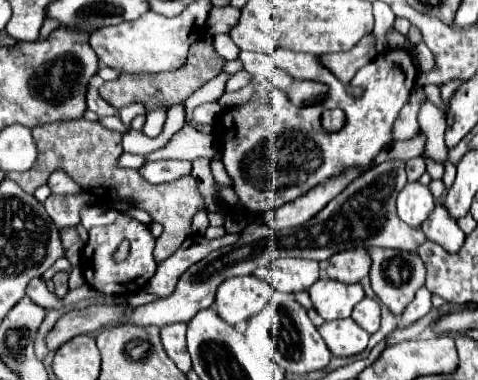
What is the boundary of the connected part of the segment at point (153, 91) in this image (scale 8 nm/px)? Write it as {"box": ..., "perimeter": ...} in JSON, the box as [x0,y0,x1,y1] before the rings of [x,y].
{"box":[99,37,225,111],"perimeter":[[[205,37],[193,43],[189,49],[189,59],[185,61],[183,69],[171,71],[171,73],[161,73],[161,75],[119,75],[115,81],[107,81],[99,87],[99,95],[113,107],[121,109],[131,103],[145,103],[149,111],[157,107],[171,109],[173,105],[185,103],[187,97],[191,97],[199,87],[203,87],[207,81],[217,77],[225,67],[225,59],[221,59],[213,47],[213,39]]]}

